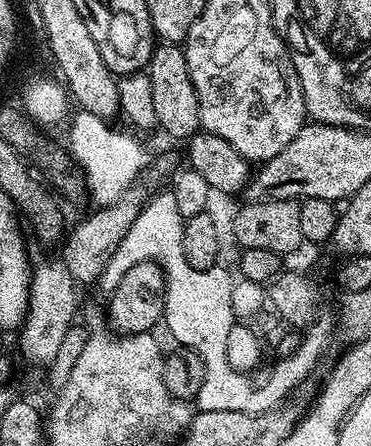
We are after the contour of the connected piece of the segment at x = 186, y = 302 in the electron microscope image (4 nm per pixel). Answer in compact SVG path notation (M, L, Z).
M173 191L158 192L151 200L147 199L136 222L132 222L128 234L124 234L124 242L115 247L112 258L106 263L100 277L103 293L113 292L120 278L124 278L124 274L128 274L132 266L145 260L154 261L166 276L164 326L177 341L177 345L193 349L204 362L204 380L194 399L197 409L201 412L232 410L233 413L254 415L270 412L283 403L282 390L292 394L297 389L297 384L313 370L330 336L332 338L333 319L317 317L314 323L305 329L291 356L268 366L260 366L251 372L236 371L230 366L226 356L228 334L236 323L232 308L234 276L220 264L204 271L188 266L188 258L184 258L182 249L183 223L180 210L176 210Z

